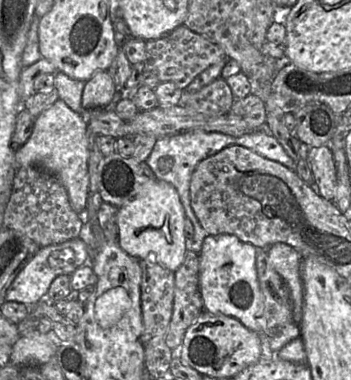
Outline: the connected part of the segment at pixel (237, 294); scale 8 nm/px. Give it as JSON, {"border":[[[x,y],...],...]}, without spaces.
{"border":[[[208,235],[198,254],[198,284],[204,310],[210,314],[233,317],[246,328],[256,332],[260,337],[261,359],[272,360],[277,352],[271,349],[268,339],[261,334],[260,326],[257,323],[257,318],[263,312],[263,296],[256,269],[257,251],[258,249],[252,244],[242,242],[232,235]]]}

